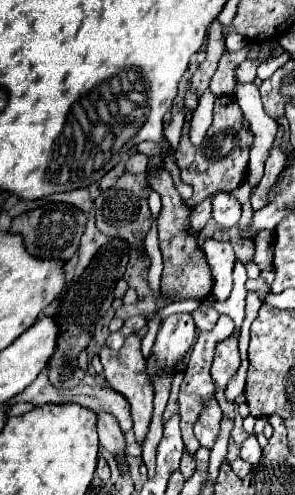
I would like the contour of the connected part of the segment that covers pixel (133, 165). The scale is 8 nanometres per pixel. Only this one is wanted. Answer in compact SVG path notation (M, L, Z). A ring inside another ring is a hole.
M136 154L136 156L132 156L132 158L128 160L126 172L130 172L130 174L144 174L144 172L146 172L146 164L148 164L146 156L144 156L144 154Z

